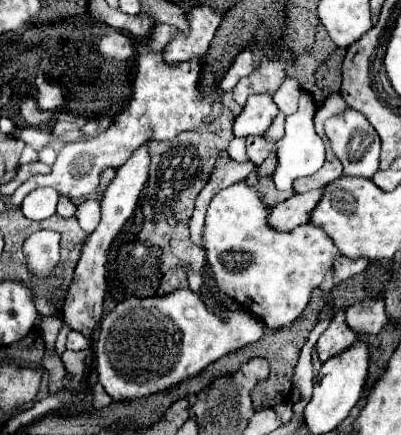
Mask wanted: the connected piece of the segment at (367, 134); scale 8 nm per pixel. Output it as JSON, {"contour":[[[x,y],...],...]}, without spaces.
{"contour":[[[347,107],[343,113],[333,115],[325,121],[325,135],[329,137],[329,143],[333,147],[333,153],[339,157],[343,163],[345,175],[355,175],[355,177],[373,177],[379,165],[379,147],[381,139],[377,131],[369,125],[365,115],[353,107]]]}

